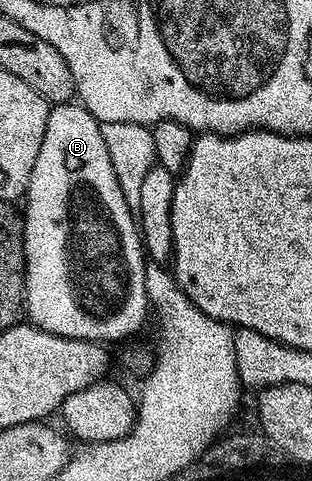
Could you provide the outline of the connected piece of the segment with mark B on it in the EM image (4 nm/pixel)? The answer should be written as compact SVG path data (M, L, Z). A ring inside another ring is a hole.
M79 102L49 107L42 150L38 150L38 162L34 162L34 170L30 174L26 199L23 201L23 204L25 203L24 208L22 204L24 217L24 307L27 319L31 323L55 336L74 338L75 340L95 340L97 342L124 339L127 341L132 338L127 338L127 336L134 335L143 326L144 319L147 316L149 319L150 316L150 305L146 294L146 276L144 274L146 253L140 238L137 219L134 217L134 212L126 204L122 188L118 184L118 178L115 177L113 163L110 162L110 153L106 150L100 125L100 121L94 119Z

